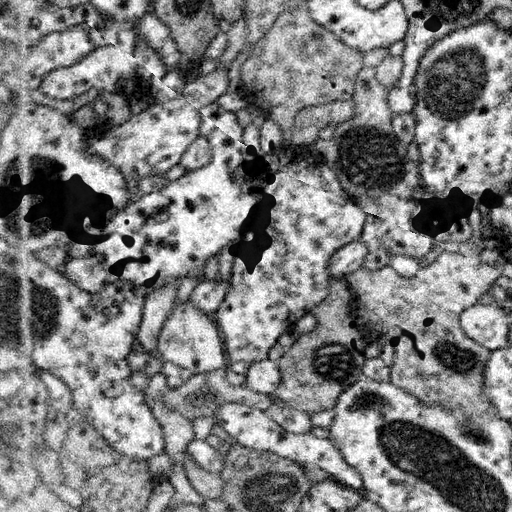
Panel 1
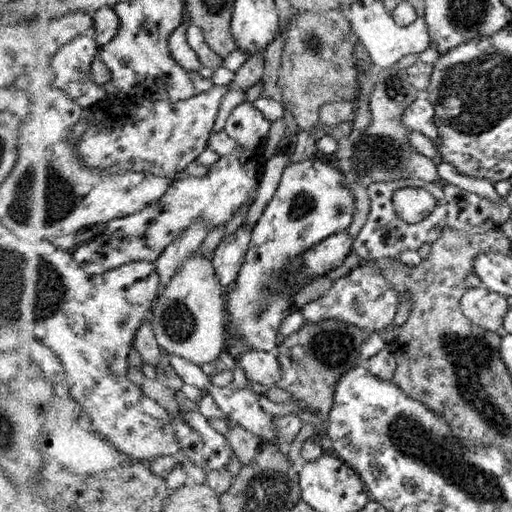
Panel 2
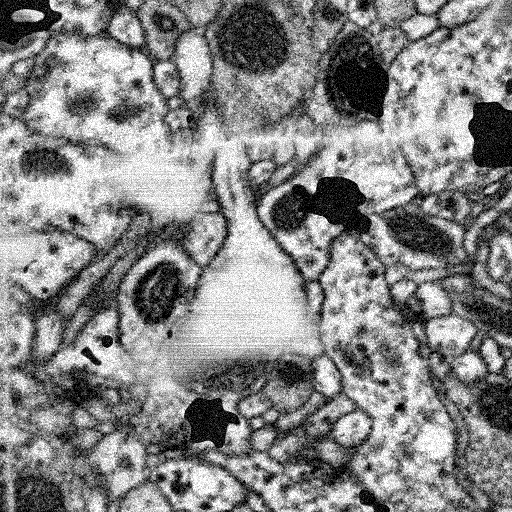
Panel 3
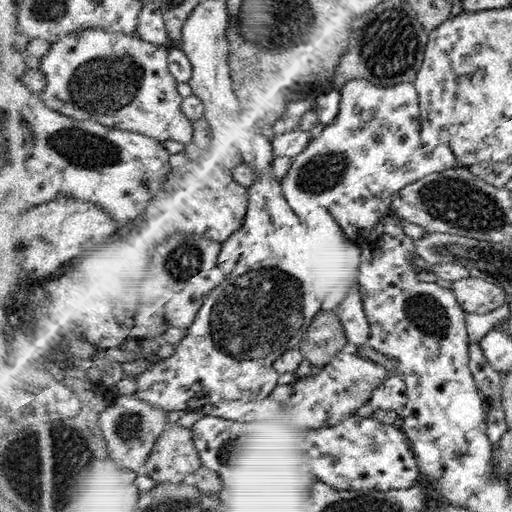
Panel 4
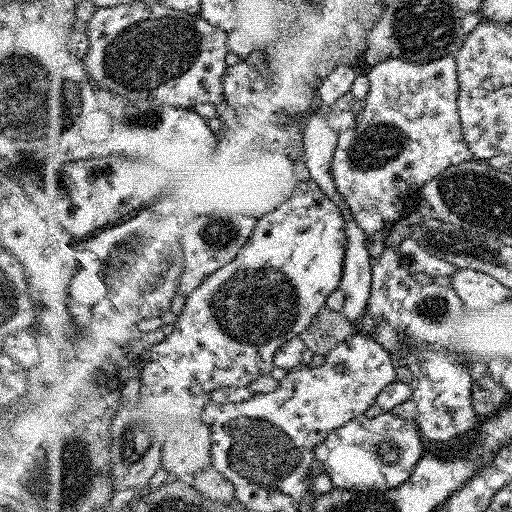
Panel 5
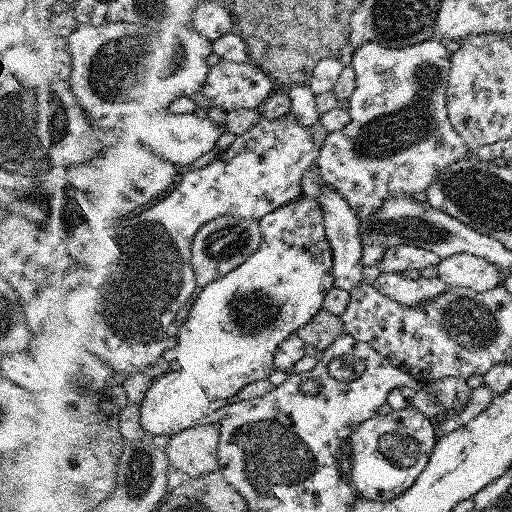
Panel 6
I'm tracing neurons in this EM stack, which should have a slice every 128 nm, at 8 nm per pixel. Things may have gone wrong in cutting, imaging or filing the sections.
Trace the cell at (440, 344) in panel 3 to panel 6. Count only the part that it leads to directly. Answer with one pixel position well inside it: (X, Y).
(467, 271)

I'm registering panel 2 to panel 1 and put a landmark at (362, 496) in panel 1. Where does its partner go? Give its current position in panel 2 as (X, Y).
(361, 487)

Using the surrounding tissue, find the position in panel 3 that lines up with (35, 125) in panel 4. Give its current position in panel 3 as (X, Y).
(6, 149)

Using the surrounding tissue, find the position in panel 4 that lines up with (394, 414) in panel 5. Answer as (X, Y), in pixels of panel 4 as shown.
(391, 418)

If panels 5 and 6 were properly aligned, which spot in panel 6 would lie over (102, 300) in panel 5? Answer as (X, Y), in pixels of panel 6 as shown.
(103, 306)

